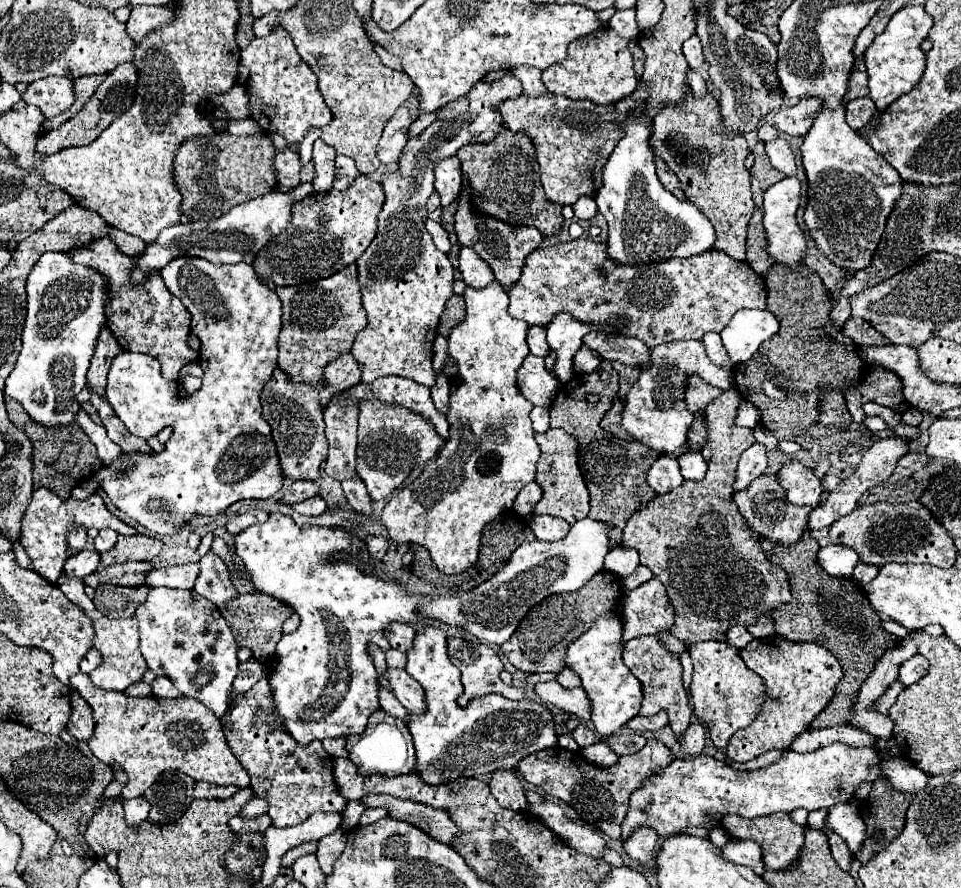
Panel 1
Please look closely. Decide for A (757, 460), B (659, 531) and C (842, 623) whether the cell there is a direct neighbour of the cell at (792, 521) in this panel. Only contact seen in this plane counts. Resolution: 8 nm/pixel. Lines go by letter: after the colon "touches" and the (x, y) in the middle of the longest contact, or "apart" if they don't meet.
A: touches (750, 483)
B: touches (744, 517)
C: touches (781, 544)

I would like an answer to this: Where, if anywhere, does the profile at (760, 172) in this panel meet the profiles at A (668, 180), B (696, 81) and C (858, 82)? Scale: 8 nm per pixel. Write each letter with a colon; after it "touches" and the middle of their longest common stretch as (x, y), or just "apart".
A: apart
B: apart
C: apart

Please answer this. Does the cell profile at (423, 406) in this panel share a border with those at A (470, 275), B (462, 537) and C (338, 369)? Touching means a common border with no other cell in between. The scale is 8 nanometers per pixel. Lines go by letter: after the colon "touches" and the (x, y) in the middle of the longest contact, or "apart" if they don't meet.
A: apart
B: touches (448, 428)
C: touches (352, 386)

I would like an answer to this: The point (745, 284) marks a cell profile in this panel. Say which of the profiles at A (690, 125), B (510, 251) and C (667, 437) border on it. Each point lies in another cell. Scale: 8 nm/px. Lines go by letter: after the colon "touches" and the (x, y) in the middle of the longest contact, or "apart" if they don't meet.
A: touches (728, 255)
B: touches (523, 268)
C: touches (676, 340)

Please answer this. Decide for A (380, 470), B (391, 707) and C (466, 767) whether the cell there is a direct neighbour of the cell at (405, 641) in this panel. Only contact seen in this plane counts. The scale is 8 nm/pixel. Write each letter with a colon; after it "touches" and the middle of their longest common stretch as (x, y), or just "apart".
A: apart
B: apart
C: touches (413, 643)

